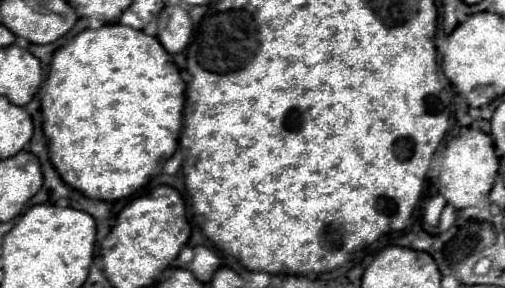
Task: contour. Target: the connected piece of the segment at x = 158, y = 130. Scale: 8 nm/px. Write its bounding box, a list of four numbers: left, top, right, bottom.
[39,17,187,201]

